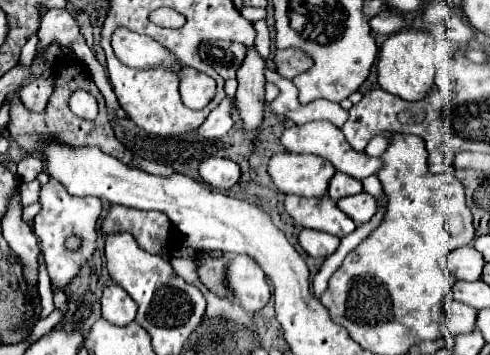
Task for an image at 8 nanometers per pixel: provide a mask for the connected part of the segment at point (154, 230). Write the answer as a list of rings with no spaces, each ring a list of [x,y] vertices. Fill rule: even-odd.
[[[111,204],[101,220],[100,231],[108,236],[118,232],[129,232],[143,250],[159,254],[161,248],[173,244],[175,230],[163,212],[135,210],[127,206]]]

